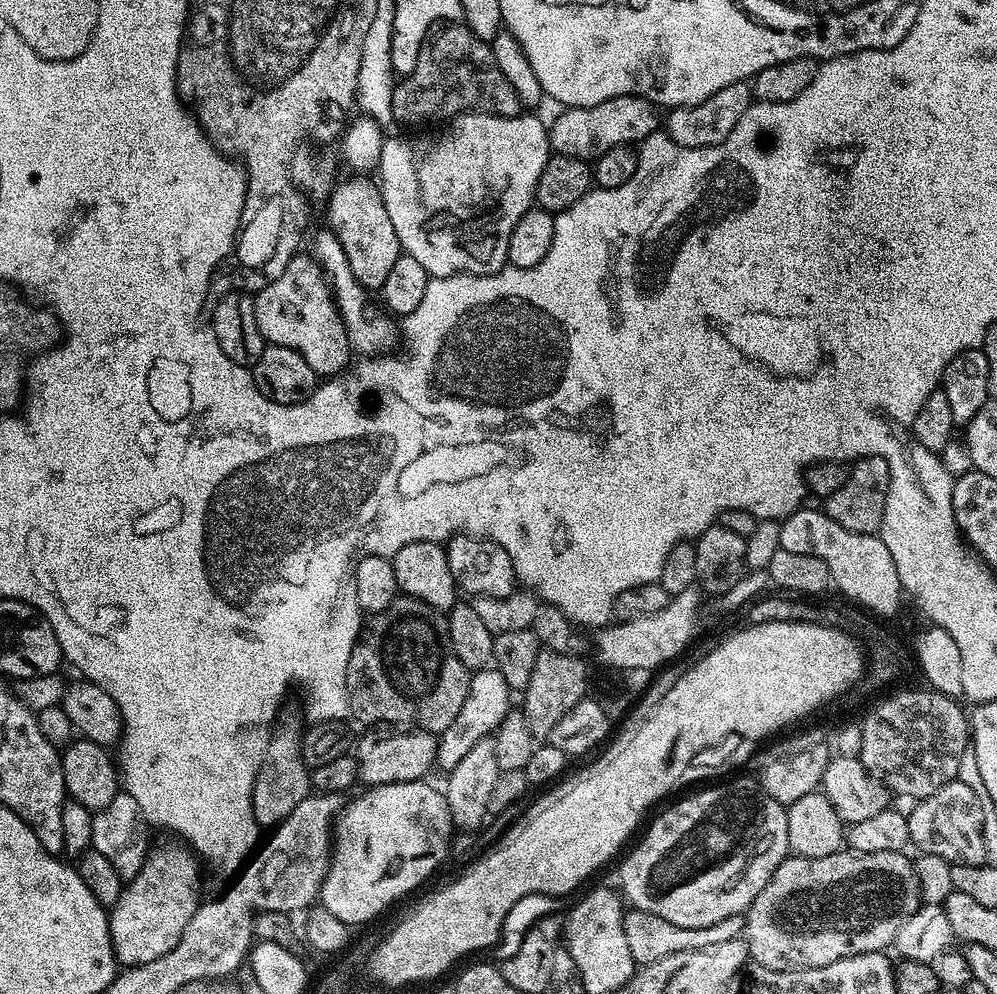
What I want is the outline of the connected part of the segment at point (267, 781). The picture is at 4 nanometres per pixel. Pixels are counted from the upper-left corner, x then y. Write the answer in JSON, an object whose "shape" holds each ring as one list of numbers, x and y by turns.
{"shape":[[288,720,275,725,272,736,266,746,266,754,260,763,256,781,252,787,252,813,257,825,275,826,302,802,302,798,310,795,310,769,300,757,300,738,302,728,294,721]]}

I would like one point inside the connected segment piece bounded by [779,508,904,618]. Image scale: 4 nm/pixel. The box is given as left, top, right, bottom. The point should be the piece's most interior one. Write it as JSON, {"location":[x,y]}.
{"location":[860,565]}

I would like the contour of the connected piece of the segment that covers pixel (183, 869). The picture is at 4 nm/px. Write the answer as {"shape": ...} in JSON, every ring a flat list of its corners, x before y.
{"shape":[[175,843,160,844,157,848,155,845,144,859,142,870,125,883,118,902,111,905,108,925,117,965,133,968,154,962,154,958,162,958,162,954,170,954,170,950,178,946,186,922,194,918,202,903,197,857,191,847]]}

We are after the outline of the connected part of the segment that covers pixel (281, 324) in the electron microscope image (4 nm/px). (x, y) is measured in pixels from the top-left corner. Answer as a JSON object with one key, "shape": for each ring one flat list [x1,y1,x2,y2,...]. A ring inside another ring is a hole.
{"shape":[[298,254,282,270,278,278,267,281,265,288,260,293,255,293,256,317,258,318,258,330,264,335,268,344,277,344,293,348,302,358,306,358,310,370,316,372,317,377,331,378,341,375,348,364,348,356,353,355,352,345,348,342,348,331,340,317,340,311,336,309,336,302,332,298,332,290,324,271,316,265,311,255]]}

